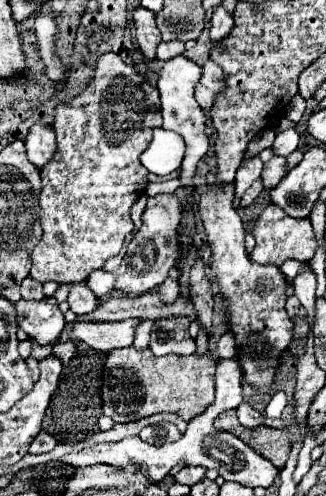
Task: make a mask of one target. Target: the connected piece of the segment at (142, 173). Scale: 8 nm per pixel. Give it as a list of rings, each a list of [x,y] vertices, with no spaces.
[[[102,53],[94,65],[94,77],[88,79],[80,95],[62,101],[54,109],[56,153],[40,169],[40,225],[44,233],[32,251],[32,279],[40,283],[56,281],[60,285],[86,281],[92,269],[102,267],[110,257],[120,253],[126,235],[134,231],[130,207],[146,191],[148,169],[140,163],[140,155],[148,147],[156,127],[162,127],[158,91],[146,83],[138,69],[126,65],[118,53]]]

